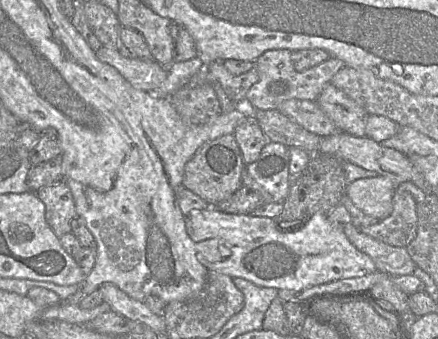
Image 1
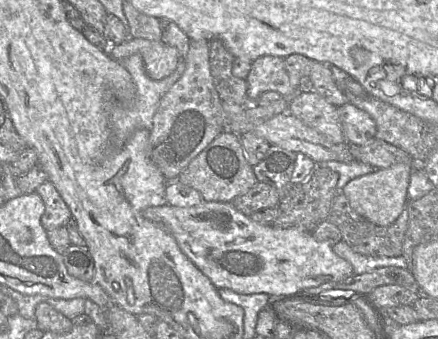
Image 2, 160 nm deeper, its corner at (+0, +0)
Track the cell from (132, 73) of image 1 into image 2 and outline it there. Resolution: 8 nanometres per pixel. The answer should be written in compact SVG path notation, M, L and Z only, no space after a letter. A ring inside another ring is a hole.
M128 38L119 45L111 45L108 54L120 61L133 54L140 54L146 74L152 80L160 80L170 75L178 65L180 54L177 48L163 41Z

